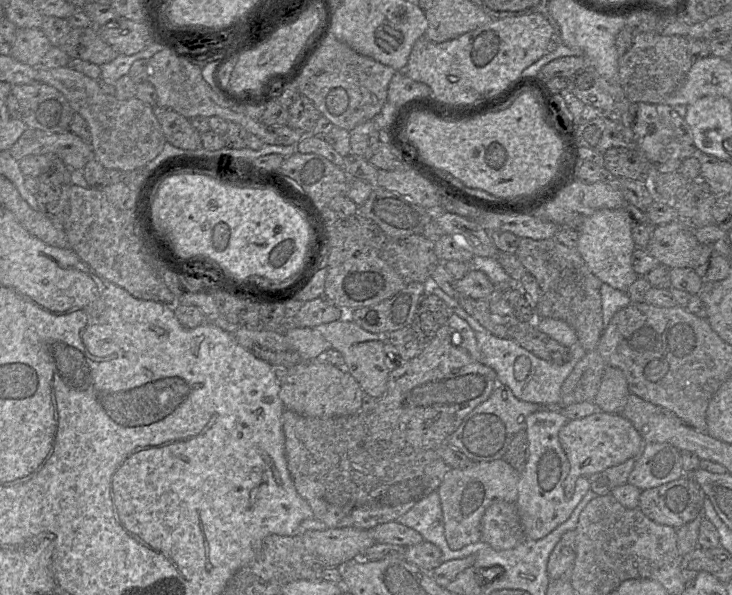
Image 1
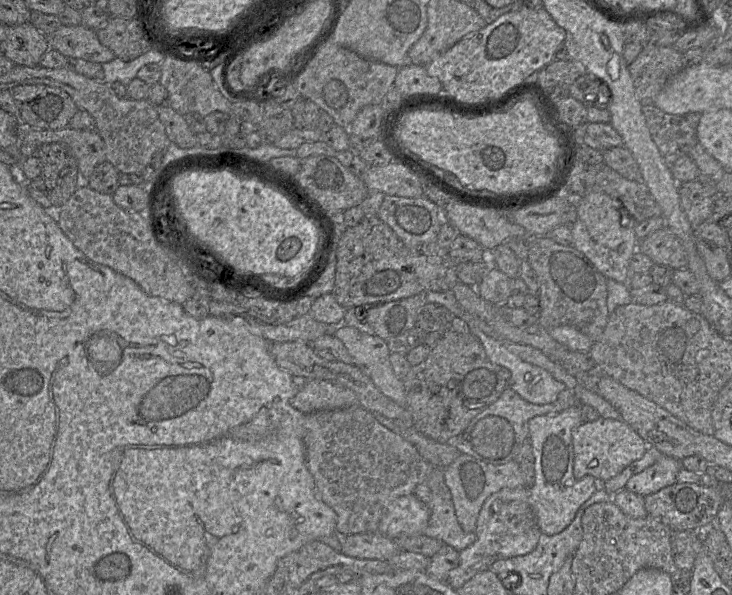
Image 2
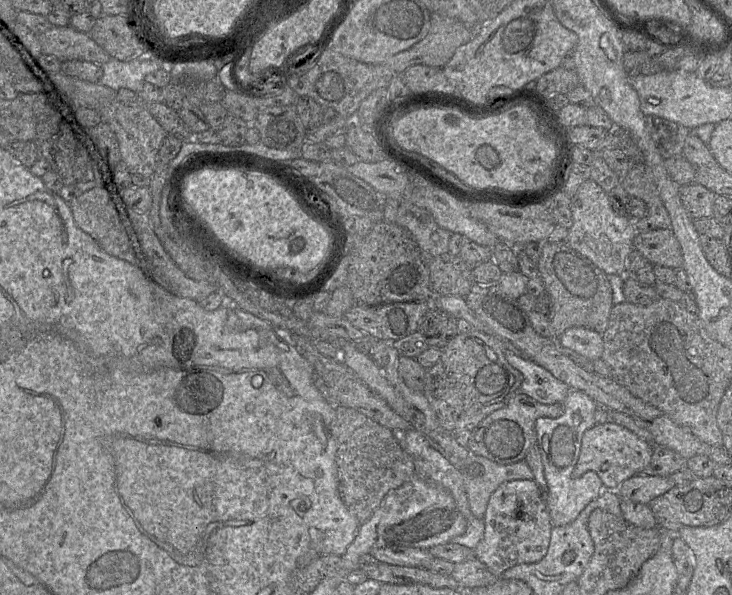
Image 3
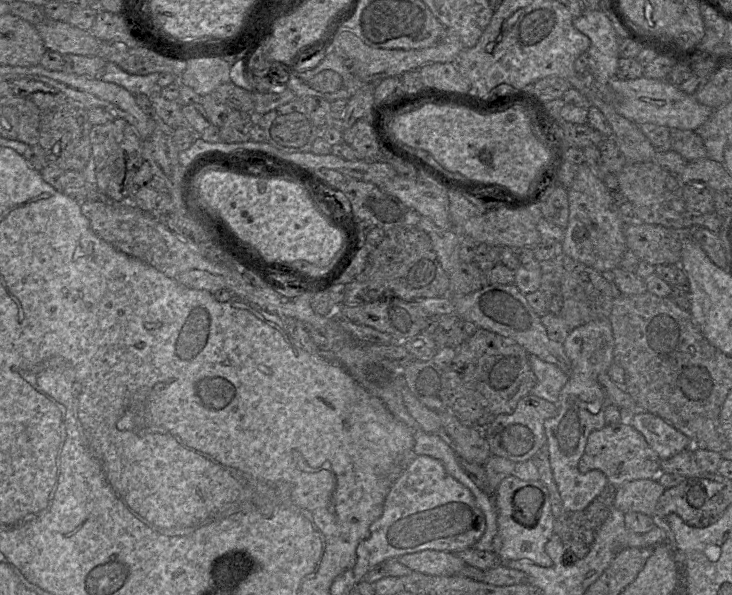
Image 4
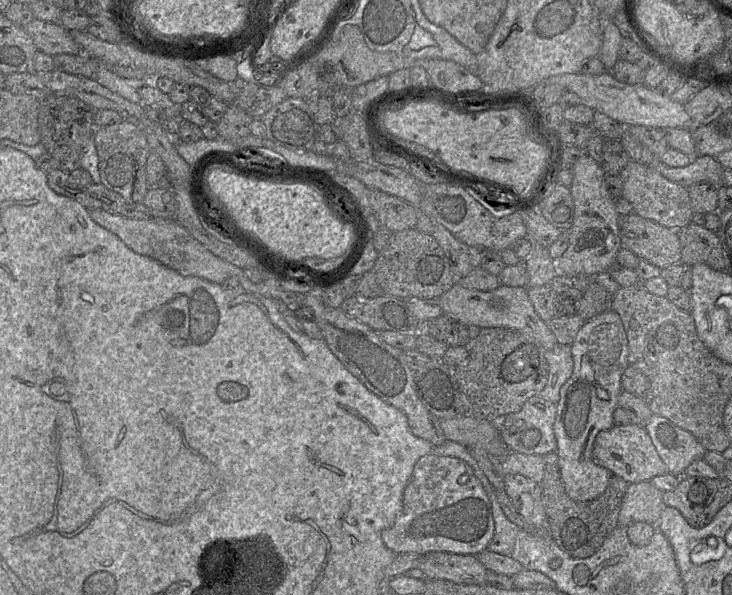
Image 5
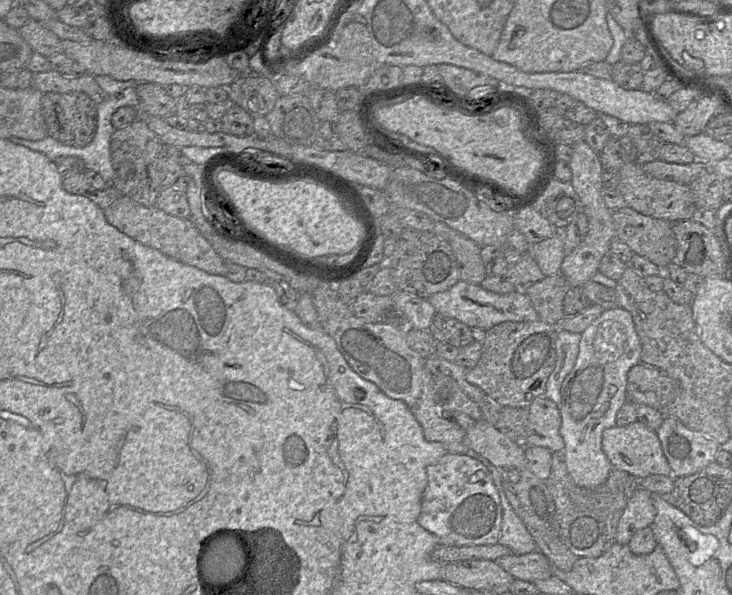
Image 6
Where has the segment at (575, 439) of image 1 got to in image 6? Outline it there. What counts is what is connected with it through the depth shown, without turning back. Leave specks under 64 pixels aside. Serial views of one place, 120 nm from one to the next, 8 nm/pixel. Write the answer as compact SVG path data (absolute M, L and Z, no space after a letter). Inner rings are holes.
M640 421L605 429L602 433L601 445L613 468L623 470L637 479L652 474L671 476L671 468L656 431L651 430Z

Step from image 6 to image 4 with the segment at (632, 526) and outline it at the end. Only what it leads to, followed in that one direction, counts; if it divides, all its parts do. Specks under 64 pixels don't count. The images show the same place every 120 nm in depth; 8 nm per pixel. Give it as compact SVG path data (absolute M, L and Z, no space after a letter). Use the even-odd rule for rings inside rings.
M656 478L625 482L617 488L614 507L623 513L639 512L654 517L664 490Z

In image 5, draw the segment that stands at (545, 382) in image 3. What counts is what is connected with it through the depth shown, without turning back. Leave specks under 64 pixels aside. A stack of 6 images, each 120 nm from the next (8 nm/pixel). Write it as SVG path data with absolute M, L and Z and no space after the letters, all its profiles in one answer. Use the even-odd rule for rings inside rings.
M556 345L545 351L548 363L548 379L543 390L538 394L544 400L557 404L560 399L560 388L572 376L574 361L571 345Z

